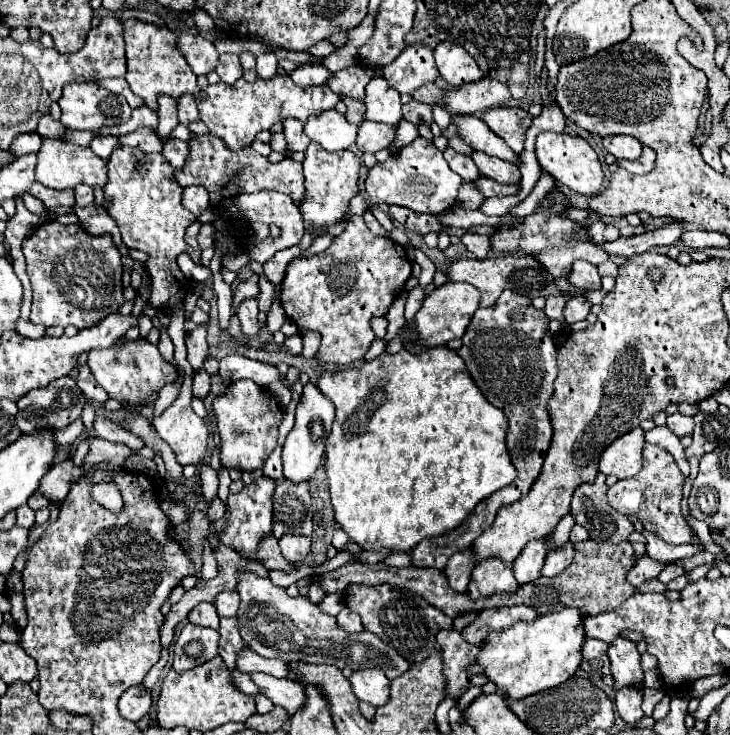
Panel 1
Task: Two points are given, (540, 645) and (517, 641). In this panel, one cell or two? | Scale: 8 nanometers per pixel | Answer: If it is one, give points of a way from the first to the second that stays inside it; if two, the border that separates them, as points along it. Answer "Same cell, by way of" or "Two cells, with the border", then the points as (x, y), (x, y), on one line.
Same cell, by way of (528, 643)

